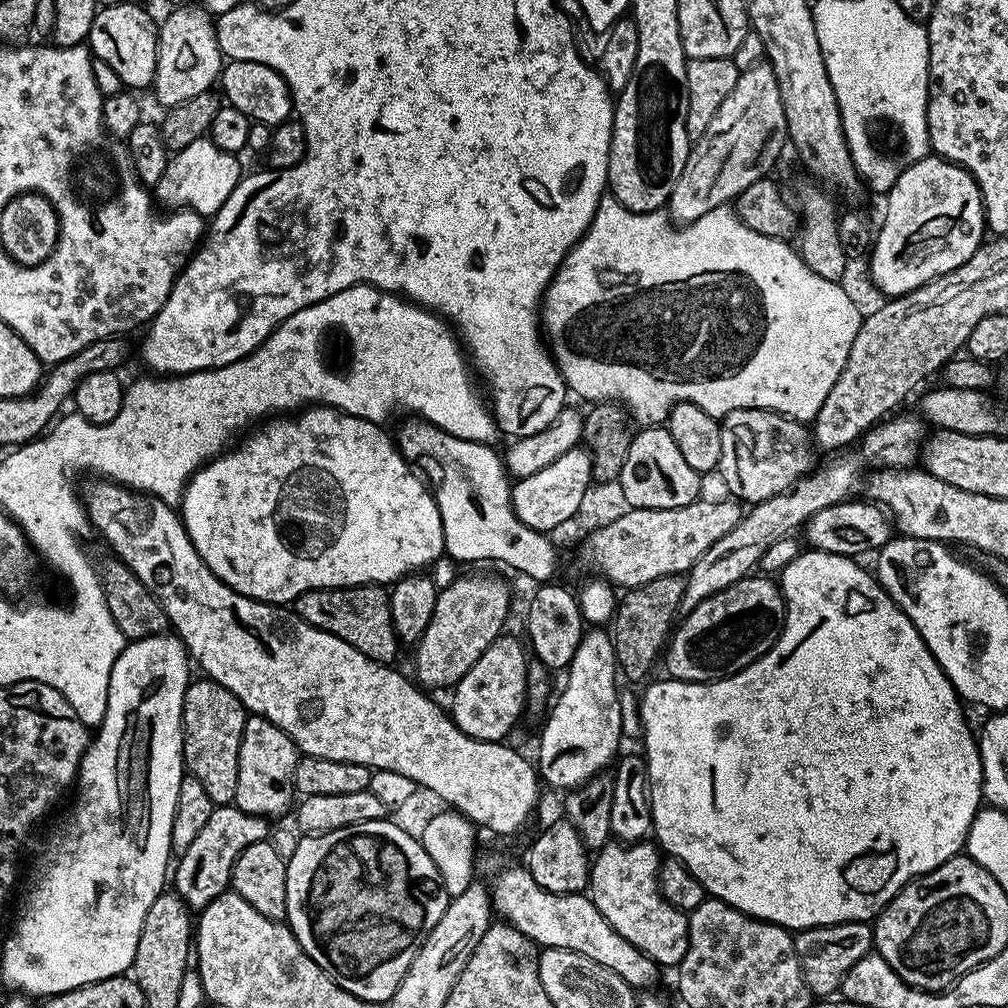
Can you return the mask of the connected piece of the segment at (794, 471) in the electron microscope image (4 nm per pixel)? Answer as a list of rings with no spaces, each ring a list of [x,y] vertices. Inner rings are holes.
[[[739,408],[720,420],[722,458],[718,476],[728,487],[727,495],[751,506],[788,491],[813,471],[814,444],[799,420],[768,408]]]

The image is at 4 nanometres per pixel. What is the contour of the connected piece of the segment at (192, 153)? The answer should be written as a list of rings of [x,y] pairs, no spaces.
[[[211,138],[198,139],[185,149],[171,153],[162,178],[154,185],[154,196],[168,210],[191,210],[205,218],[216,215],[242,179],[240,164],[233,153],[222,150]]]

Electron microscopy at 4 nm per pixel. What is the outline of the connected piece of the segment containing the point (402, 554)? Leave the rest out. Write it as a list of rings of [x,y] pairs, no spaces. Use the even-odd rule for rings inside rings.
[[[309,406],[297,411],[291,418],[272,418],[261,423],[245,444],[237,443],[231,450],[209,460],[204,467],[198,469],[184,488],[184,499],[178,505],[178,512],[184,521],[190,542],[209,570],[238,594],[260,600],[263,604],[288,606],[302,593],[311,592],[314,588],[357,588],[360,584],[391,586],[403,576],[419,573],[427,569],[424,568],[427,564],[434,563],[439,556],[443,557],[444,531],[435,495],[430,491],[429,485],[427,488],[423,484],[425,481],[419,475],[416,477],[412,473],[415,472],[413,465],[405,460],[397,441],[393,437],[391,440],[380,428],[383,427],[377,421],[351,416],[336,408]]]

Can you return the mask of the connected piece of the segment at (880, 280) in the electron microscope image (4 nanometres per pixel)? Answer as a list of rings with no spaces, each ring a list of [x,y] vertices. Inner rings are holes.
[[[935,154],[921,156],[907,166],[886,194],[884,221],[880,228],[878,224],[870,248],[872,280],[888,298],[905,296],[953,272],[978,251],[986,236],[982,194],[965,168]]]

